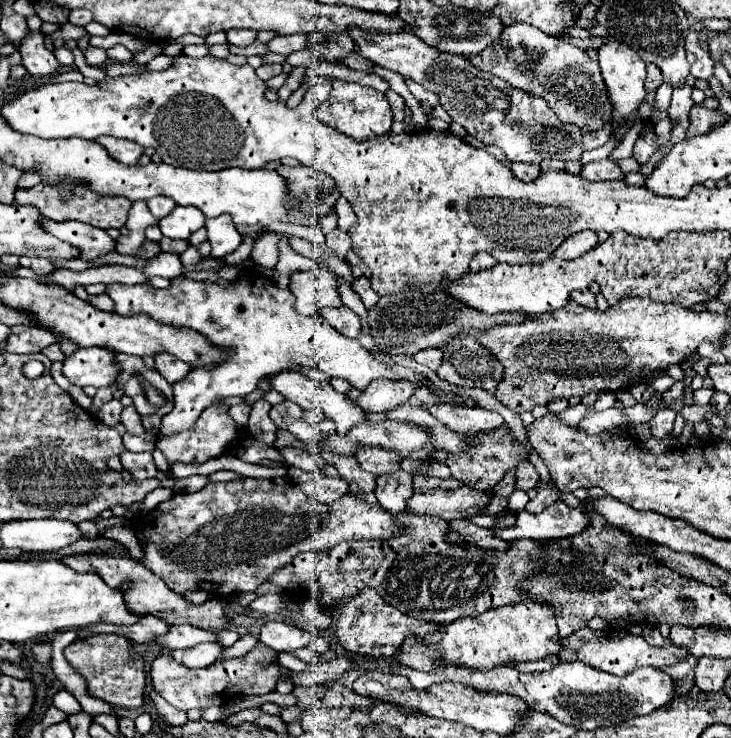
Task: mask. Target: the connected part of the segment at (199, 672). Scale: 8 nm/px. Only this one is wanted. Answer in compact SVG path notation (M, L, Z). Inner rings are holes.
M258 643L256 649L252 649L246 655L246 659L224 659L224 661L216 661L204 669L190 669L186 665L180 665L166 653L158 655L150 667L150 677L152 677L154 689L170 705L174 705L182 711L206 709L210 705L224 705L230 697L236 697L236 695L270 693L276 689L280 673L282 673L282 667L278 663L278 653L274 649L268 649L264 643Z

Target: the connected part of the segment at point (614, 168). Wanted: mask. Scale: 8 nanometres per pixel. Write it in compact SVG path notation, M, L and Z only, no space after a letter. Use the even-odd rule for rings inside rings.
M604 159L604 161L594 161L594 163L584 165L580 177L588 181L612 181L612 179L622 179L624 173L620 171L620 167L614 161Z

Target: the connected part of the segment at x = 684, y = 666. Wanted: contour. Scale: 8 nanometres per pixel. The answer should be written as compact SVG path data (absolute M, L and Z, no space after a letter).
M688 655L686 659L678 661L676 665L666 667L664 671L676 681L676 685L680 687L680 689L678 689L680 693L688 693L688 691L694 687L694 675L696 675L694 669L696 669L696 657Z

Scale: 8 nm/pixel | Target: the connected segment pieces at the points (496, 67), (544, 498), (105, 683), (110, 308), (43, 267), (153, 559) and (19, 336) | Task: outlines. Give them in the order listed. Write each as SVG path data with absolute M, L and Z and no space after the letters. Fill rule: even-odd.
M526 23L506 27L496 49L484 49L484 53L468 57L468 61L472 61L478 69L508 81L512 87L544 97L560 121L574 123L582 129L582 133L600 131L604 125L612 123L612 103L608 101L598 61L588 59L584 49L546 35L536 27ZM528 49L540 49L544 57L540 57L540 61L528 61Z
M550 481L548 485L538 487L538 495L536 495L532 501L528 501L526 509L528 509L530 513L540 513L544 507L548 507L548 505L552 505L552 503L556 501L556 495L558 495L558 489L556 489L554 483Z
M94 635L76 639L64 649L64 657L74 665L88 681L88 693L104 699L116 707L138 709L144 703L144 659L132 653L132 643L122 635Z
M108 295L88 297L88 299L90 299L90 303L92 303L94 307L98 307L100 311L106 311L106 313L114 313L114 303L112 303L112 299L110 299Z
M26 257L26 259L20 259L20 265L34 269L38 275L50 275L50 271L54 269L52 263L48 259L42 259L42 257L36 257L36 259Z
M246 477L230 483L208 483L198 493L176 493L152 511L138 515L134 521L138 521L136 537L144 553L142 559L136 559L138 563L158 575L168 589L178 595L202 589L216 597L256 591L264 581L268 581L268 577L272 577L272 573L276 573L276 569L288 565L288 561L302 551L322 553L340 541L386 539L398 531L388 511L380 505L368 505L350 493L332 505L322 505L320 501L304 495L298 485L276 485L274 481Z
M16 325L12 327L12 333L6 343L6 351L12 353L24 353L24 355L34 355L46 349L52 343L58 343L60 337L50 335L50 331L38 329L38 327L26 327L26 325Z

